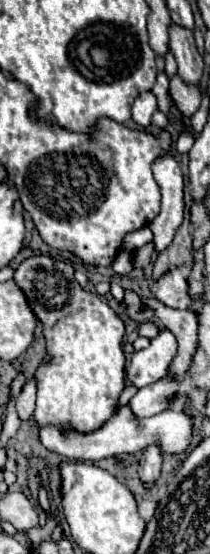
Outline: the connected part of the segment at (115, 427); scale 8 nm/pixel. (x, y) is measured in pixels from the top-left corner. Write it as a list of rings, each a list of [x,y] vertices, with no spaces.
[[[179,397],[174,401],[170,409],[155,415],[155,417],[138,419],[130,405],[120,407],[120,411],[116,413],[116,417],[112,417],[102,429],[88,433],[88,435],[80,435],[80,433],[70,433],[70,437],[64,437],[62,433],[58,433],[58,429],[40,429],[40,441],[46,449],[66,457],[66,459],[82,459],[82,461],[100,461],[106,457],[114,457],[114,455],[124,455],[124,453],[136,453],[136,451],[144,451],[150,443],[158,443],[162,453],[180,453],[186,451],[188,443],[190,443],[190,435],[192,435],[192,419],[190,415],[186,415],[182,409],[183,398]]]

